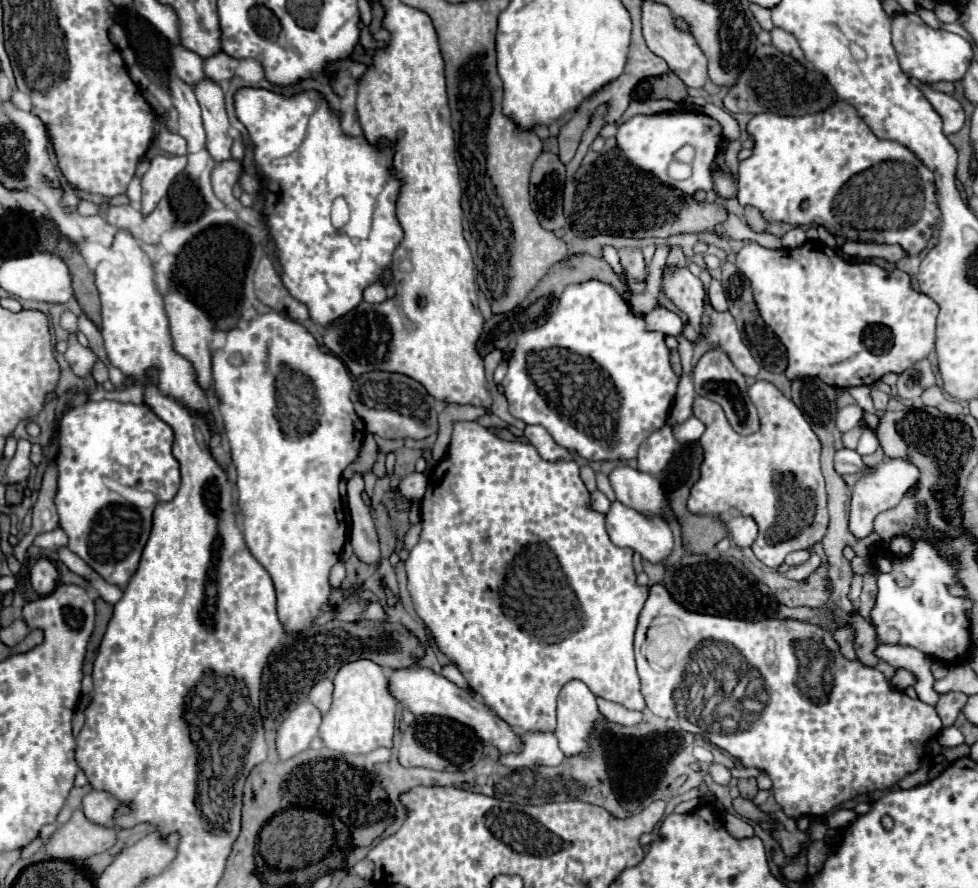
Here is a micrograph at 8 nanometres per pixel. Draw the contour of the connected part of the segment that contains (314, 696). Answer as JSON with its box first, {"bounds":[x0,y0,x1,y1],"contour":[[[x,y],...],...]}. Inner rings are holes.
{"bounds":[307,678,333,714],"contour":[[[325,678],[325,680],[319,680],[309,690],[307,698],[309,698],[311,704],[315,704],[321,710],[321,714],[325,714],[329,710],[329,706],[331,706],[331,694],[333,694],[333,680]]]}

